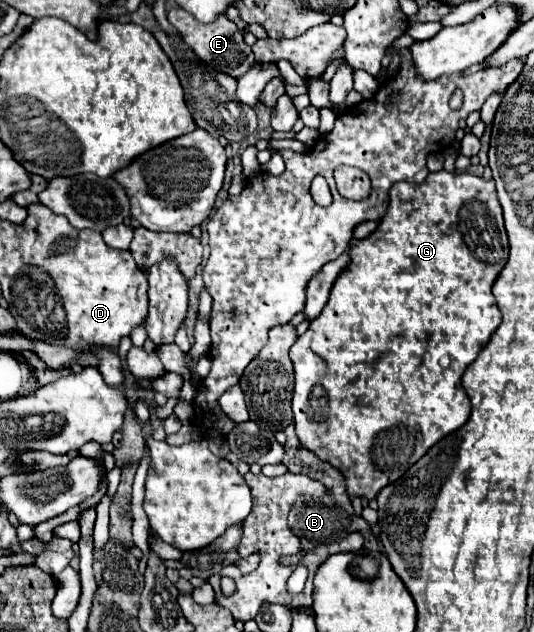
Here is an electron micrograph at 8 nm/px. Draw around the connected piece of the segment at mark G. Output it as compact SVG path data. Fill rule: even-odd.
M446 170L430 172L422 184L398 182L390 188L388 210L384 218L378 222L378 228L370 236L362 240L354 240L348 254L350 254L350 264L336 278L330 290L328 304L324 306L320 316L314 318L314 322L310 322L310 328L304 332L304 336L298 336L298 340L290 348L290 360L294 366L292 410L294 410L296 434L302 440L302 446L306 446L308 450L314 450L320 458L328 460L334 468L338 468L344 474L350 496L366 496L370 500L384 486L398 480L438 440L458 430L470 416L470 398L464 392L460 378L466 366L478 356L482 346L486 346L492 332L502 322L502 314L492 296L492 284L508 260L508 236L504 230L502 206L496 196L496 184L494 180L484 180L468 172L460 174L460 172L446 172ZM444 356L450 358L448 366L442 366L440 362Z

